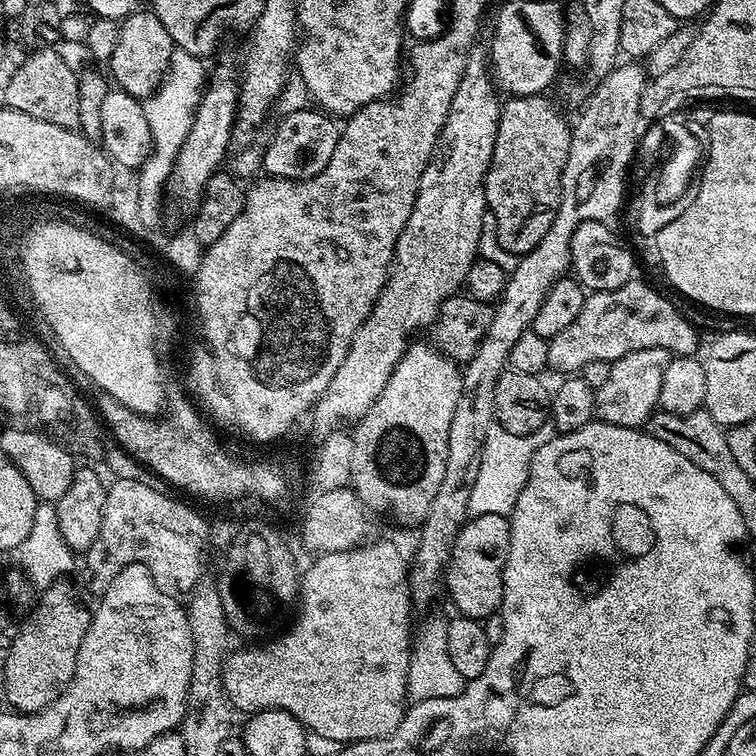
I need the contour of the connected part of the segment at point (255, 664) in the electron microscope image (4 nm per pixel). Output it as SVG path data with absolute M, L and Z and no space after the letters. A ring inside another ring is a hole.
M380 540L377 544L365 542L359 548L342 550L341 552L326 552L315 557L316 560L308 569L303 569L300 576L298 589L298 605L296 621L292 624L289 632L281 634L277 640L269 644L260 644L257 648L240 648L231 653L224 662L224 689L233 709L244 711L244 714L264 712L267 708L286 710L302 722L305 729L313 737L321 736L324 740L340 740L336 742L351 742L365 740L366 738L382 738L388 736L396 729L398 722L402 722L408 700L408 661L412 658L412 642L414 639L414 620L412 624L412 612L414 605L410 586L408 585L408 569L410 567L406 556L403 556L388 540Z

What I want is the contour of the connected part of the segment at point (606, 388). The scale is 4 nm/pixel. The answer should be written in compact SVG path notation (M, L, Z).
M646 347L611 361L609 377L596 388L595 417L604 424L643 427L659 407L662 377L671 357L670 352L660 347Z

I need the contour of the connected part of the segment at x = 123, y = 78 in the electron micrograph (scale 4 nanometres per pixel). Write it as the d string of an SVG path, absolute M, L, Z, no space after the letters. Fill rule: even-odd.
M132 11L119 21L118 43L114 45L114 54L106 62L107 67L112 67L111 79L114 84L116 79L115 87L137 98L147 98L157 92L168 74L168 65L174 60L174 45L170 34L166 34L166 26L158 22L155 12L142 11Z

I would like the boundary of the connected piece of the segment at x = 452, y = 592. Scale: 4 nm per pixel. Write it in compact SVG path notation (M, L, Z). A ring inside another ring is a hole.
M482 514L472 516L465 520L458 538L454 538L452 553L448 559L446 569L446 596L452 599L455 611L462 616L469 616L472 620L483 622L490 614L500 610L502 602L502 586L504 585L504 567L508 557L508 547L510 546L510 530L512 529L508 516L498 514Z

